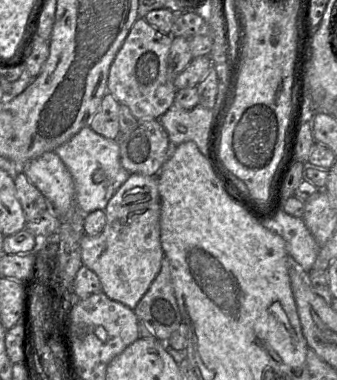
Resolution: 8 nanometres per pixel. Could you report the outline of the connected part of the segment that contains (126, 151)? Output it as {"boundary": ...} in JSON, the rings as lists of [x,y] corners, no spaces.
{"boundary":[[[159,119],[138,120],[138,126],[131,133],[121,134],[117,140],[120,147],[121,165],[130,174],[157,176],[158,182],[161,167],[176,147],[170,142],[168,134]]]}

